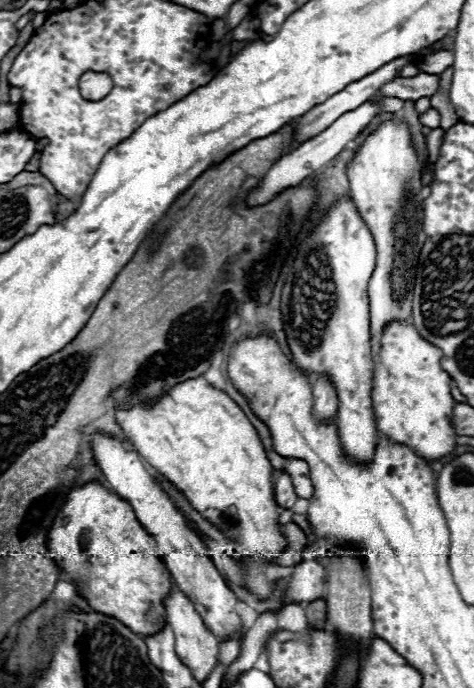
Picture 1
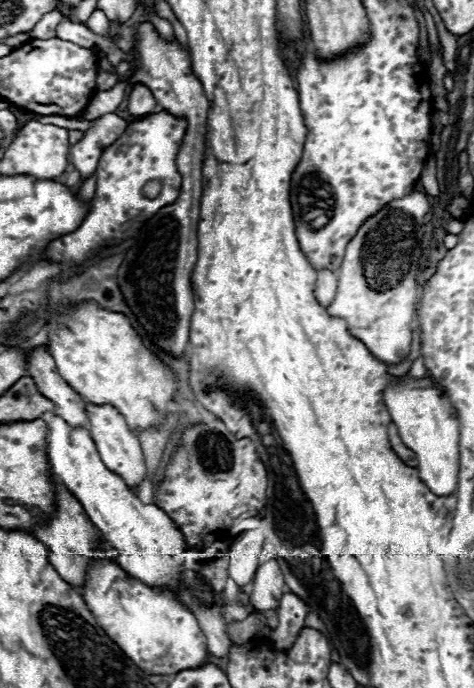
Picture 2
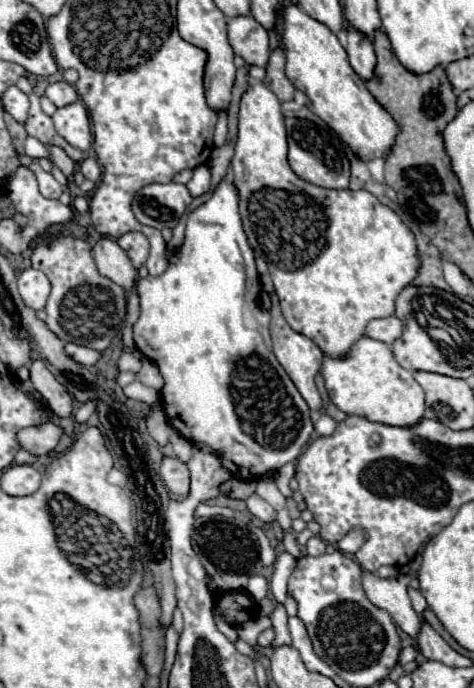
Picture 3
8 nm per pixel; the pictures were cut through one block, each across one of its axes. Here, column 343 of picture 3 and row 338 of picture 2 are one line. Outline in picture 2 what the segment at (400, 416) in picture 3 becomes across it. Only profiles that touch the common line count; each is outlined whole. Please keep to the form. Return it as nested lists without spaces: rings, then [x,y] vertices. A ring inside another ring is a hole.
[[[412,192],[404,198],[388,202],[382,210],[370,216],[348,242],[344,260],[338,268],[338,286],[332,304],[328,306],[330,316],[340,316],[348,322],[348,332],[364,342],[372,356],[386,364],[400,362],[412,342],[412,324],[414,324],[414,304],[416,304],[416,270],[420,268],[420,238],[424,234],[424,216],[430,212],[428,196],[422,192]]]

